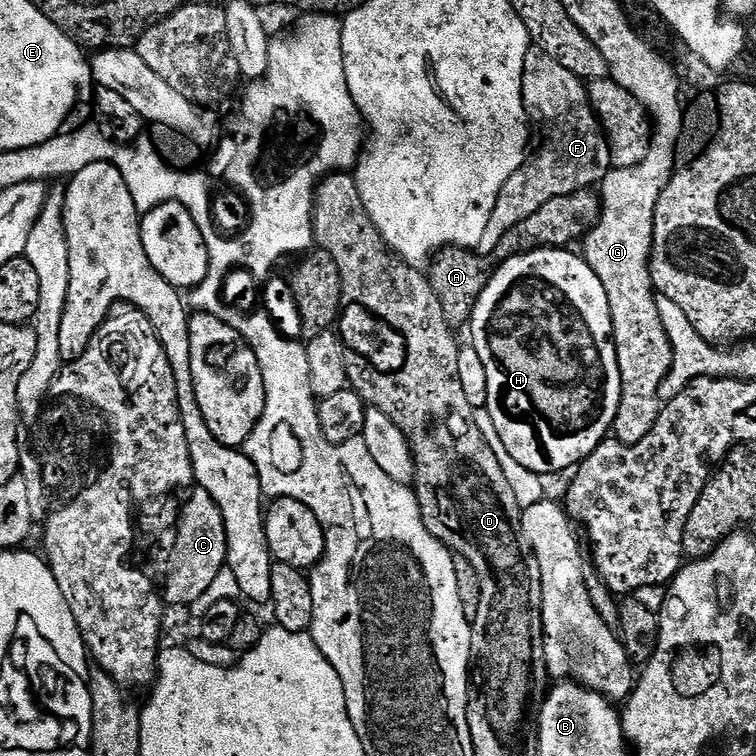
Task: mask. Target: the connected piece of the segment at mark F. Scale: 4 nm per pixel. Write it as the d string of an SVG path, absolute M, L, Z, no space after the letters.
M535 46L529 47L526 54L522 98L525 117L540 127L544 145L533 160L532 157L525 159L522 167L510 174L510 182L502 188L502 194L494 204L494 214L490 214L490 222L486 222L486 230L480 239L478 251L485 258L499 249L502 238L506 238L518 222L542 210L546 202L583 188L595 189L613 167L612 149L608 147L608 138L594 107L589 85L570 74L570 70L558 66L550 54Z

